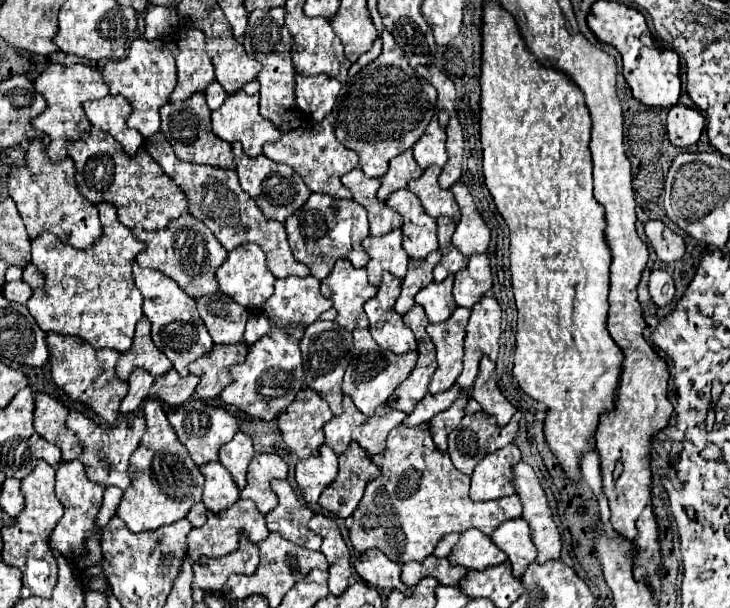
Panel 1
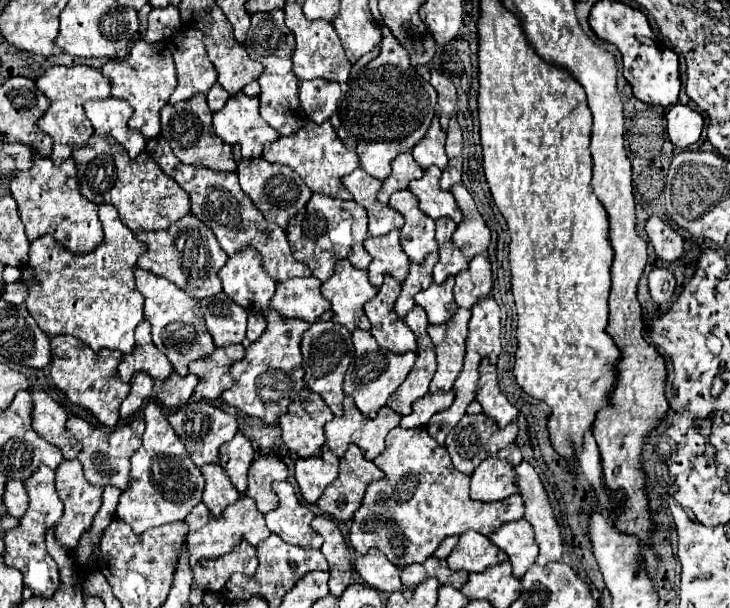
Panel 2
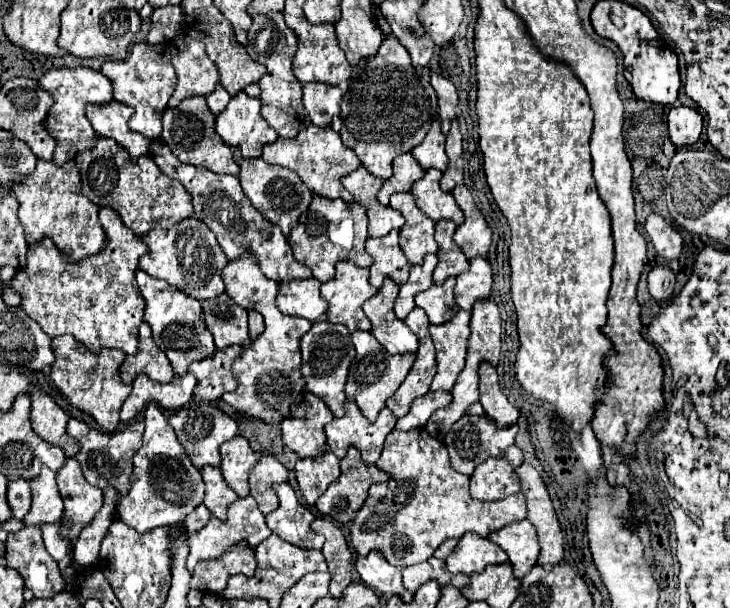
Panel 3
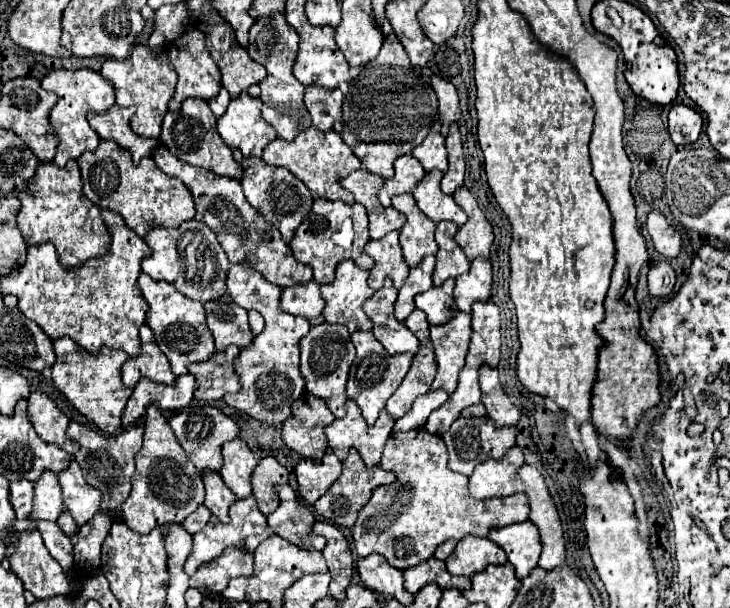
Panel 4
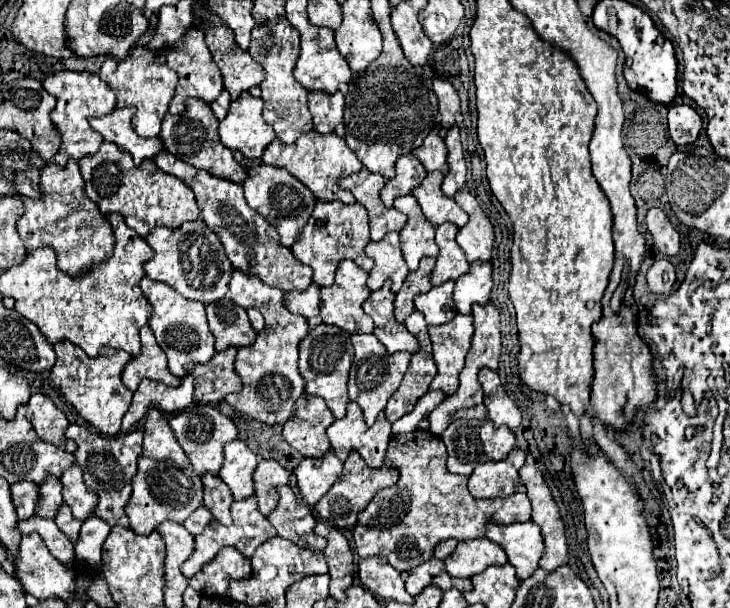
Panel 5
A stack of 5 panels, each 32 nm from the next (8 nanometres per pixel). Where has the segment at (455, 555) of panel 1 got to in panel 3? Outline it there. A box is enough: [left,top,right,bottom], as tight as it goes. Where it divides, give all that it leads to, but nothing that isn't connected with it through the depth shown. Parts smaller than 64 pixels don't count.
[446,532,508,576]

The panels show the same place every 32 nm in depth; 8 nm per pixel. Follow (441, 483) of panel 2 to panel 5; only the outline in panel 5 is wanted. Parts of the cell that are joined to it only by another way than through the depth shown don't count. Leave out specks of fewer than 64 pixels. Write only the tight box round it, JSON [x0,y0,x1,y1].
[354,430,530,572]

